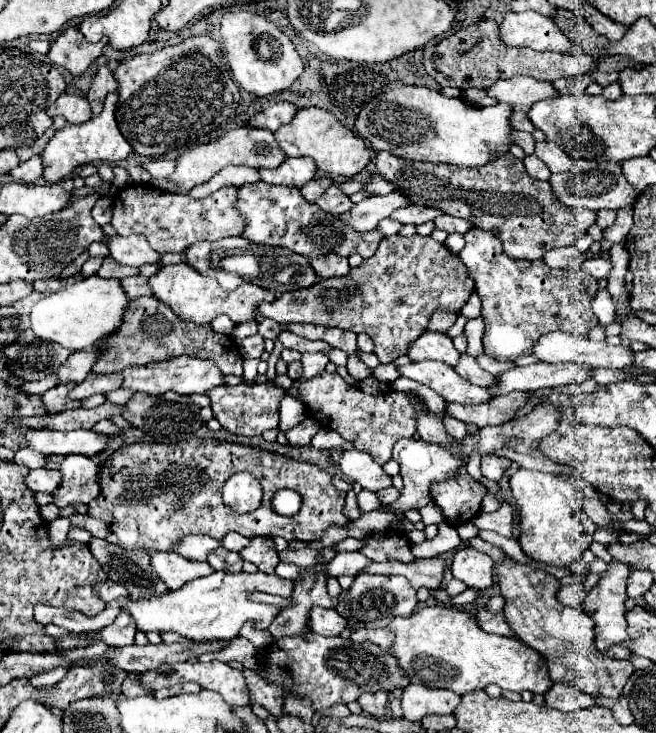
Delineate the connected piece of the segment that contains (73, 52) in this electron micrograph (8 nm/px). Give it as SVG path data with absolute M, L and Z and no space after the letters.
M69 27L59 35L59 39L51 43L49 57L53 63L65 67L73 75L81 75L103 53L103 47L107 43L107 37L97 43L89 43L79 29Z

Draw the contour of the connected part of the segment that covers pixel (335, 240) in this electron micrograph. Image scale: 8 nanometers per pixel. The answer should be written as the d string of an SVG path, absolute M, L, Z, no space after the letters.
M263 181L243 185L239 189L237 205L247 221L243 233L245 239L263 245L287 247L293 253L305 257L323 257L327 253L349 257L353 253L359 253L363 259L369 259L375 255L375 249L383 239L383 233L379 233L379 229L373 229L371 233L355 233L355 229L347 229L347 225L343 225L337 215L323 213L315 203L309 203L297 187L267 185Z

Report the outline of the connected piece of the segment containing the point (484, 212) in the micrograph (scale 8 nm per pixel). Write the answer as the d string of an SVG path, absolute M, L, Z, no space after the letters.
M387 151L377 153L377 171L381 177L391 181L395 189L405 195L413 205L423 205L423 207L437 207L443 209L447 215L453 217L463 217L471 221L475 227L493 231L501 241L503 249L509 257L513 259L541 259L549 249L563 247L563 245L573 245L575 239L587 231L589 225L595 223L597 213L589 209L571 209L563 205L555 193L551 191L551 185L547 181L537 181L531 179L523 167L523 161L515 159L511 161L511 153L483 165L483 167L457 167L457 165L445 165L445 163L421 163L421 161L407 161L399 159Z

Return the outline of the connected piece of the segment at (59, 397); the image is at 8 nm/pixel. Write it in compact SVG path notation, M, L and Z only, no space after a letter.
M61 383L61 385L53 387L53 389L49 389L49 391L43 395L43 403L45 403L47 411L49 411L49 413L61 413L61 411L67 411L67 409L77 409L77 407L81 407L79 401L71 401L71 399L67 397L67 393L69 393L73 387L75 387L75 385L71 385L71 383Z

